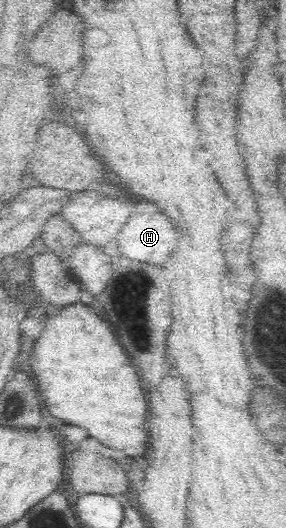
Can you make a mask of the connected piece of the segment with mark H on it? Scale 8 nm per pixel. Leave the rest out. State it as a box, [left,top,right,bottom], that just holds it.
[118,203,178,265]

